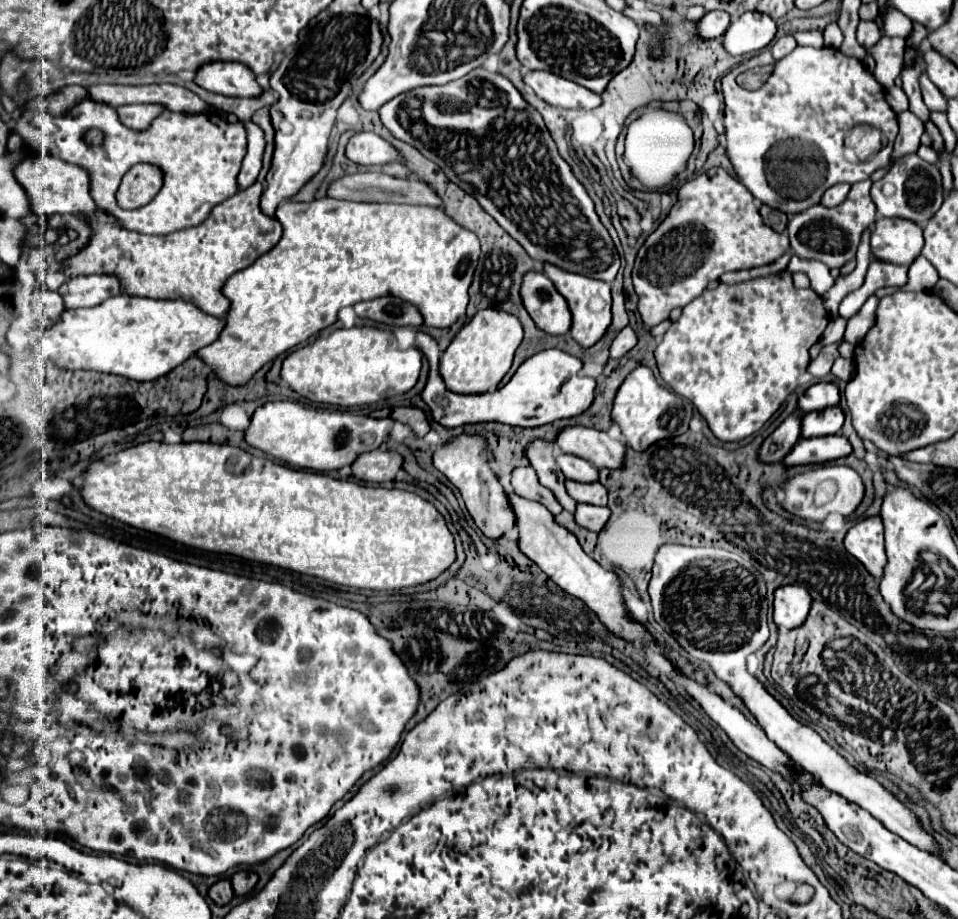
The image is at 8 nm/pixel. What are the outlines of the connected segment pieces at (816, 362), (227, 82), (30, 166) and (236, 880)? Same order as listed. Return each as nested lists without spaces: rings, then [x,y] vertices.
[[[838,343],[822,347],[820,355],[818,355],[816,359],[810,361],[810,365],[808,365],[808,373],[810,373],[812,377],[824,377],[824,375],[830,373],[832,363],[834,363],[834,359],[838,357],[838,349],[836,349],[836,347],[838,347]]]
[[[206,63],[196,71],[194,83],[206,91],[228,97],[258,97],[262,87],[256,83],[256,75],[242,63]]]
[[[42,155],[40,161],[26,159],[22,161],[16,171],[14,171],[18,183],[26,189],[30,201],[32,201],[32,211],[36,215],[54,215],[54,213],[82,213],[90,217],[96,211],[96,203],[90,195],[90,175],[84,171],[80,165],[68,165],[62,159]]]
[[[236,871],[232,875],[232,887],[234,887],[234,893],[236,895],[244,895],[248,893],[258,881],[258,875],[254,871]]]

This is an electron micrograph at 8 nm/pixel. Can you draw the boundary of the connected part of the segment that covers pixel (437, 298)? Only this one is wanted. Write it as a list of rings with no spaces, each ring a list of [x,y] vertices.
[[[324,197],[324,199],[314,199],[314,201],[308,201],[308,203],[286,201],[286,203],[282,203],[276,209],[276,217],[278,217],[278,221],[284,227],[282,239],[266,255],[258,257],[250,267],[234,273],[228,279],[228,283],[224,285],[224,295],[230,299],[232,307],[230,307],[230,313],[226,315],[226,327],[224,327],[224,331],[220,333],[220,337],[212,345],[208,345],[208,347],[204,347],[204,349],[200,349],[196,353],[208,365],[210,371],[216,371],[218,373],[218,377],[222,381],[226,381],[230,385],[242,385],[242,383],[246,383],[264,363],[276,359],[280,353],[296,347],[298,343],[304,343],[308,337],[312,337],[318,331],[326,329],[328,325],[332,325],[336,321],[336,313],[342,307],[356,305],[360,301],[368,301],[387,295],[404,299],[404,301],[408,301],[408,303],[412,303],[412,305],[416,305],[420,309],[420,313],[424,317],[424,325],[428,325],[428,327],[450,327],[452,323],[456,323],[456,319],[460,315],[466,313],[468,287],[472,283],[472,275],[474,275],[474,269],[476,269],[476,263],[478,263],[478,257],[480,257],[480,241],[478,241],[478,237],[472,231],[460,227],[452,217],[448,217],[442,207],[392,205],[392,203],[354,203],[354,201],[340,201],[340,199]]]

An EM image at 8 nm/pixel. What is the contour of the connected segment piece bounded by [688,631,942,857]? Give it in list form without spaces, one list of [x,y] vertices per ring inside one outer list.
[[[754,631],[754,637],[752,637],[746,645],[742,645],[740,649],[730,651],[730,653],[706,651],[708,657],[700,657],[698,651],[702,651],[702,649],[688,649],[688,653],[694,655],[694,657],[698,657],[700,661],[708,663],[708,665],[712,667],[712,671],[716,673],[716,677],[722,679],[722,681],[726,681],[726,683],[732,687],[732,691],[734,691],[738,697],[742,697],[742,701],[746,703],[746,707],[750,709],[750,713],[756,717],[756,721],[758,721],[758,723],[762,725],[762,729],[766,731],[768,739],[772,739],[782,751],[786,751],[788,755],[792,755],[794,763],[800,765],[802,769],[806,769],[808,773],[812,773],[828,791],[842,795],[842,797],[848,799],[850,803],[858,803],[858,805],[860,805],[862,809],[866,809],[872,817],[876,817],[888,831],[900,835],[902,839],[906,839],[908,843],[916,845],[918,849],[928,851],[928,853],[940,857],[942,847],[938,845],[938,841],[936,841],[930,833],[926,833],[926,831],[922,829],[920,819],[914,815],[914,811],[910,811],[906,805],[902,805],[902,803],[900,803],[888,789],[884,789],[874,777],[870,777],[870,775],[858,771],[856,767],[852,767],[852,765],[850,765],[836,749],[832,749],[814,729],[798,723],[798,721],[764,689],[764,685],[762,685],[754,675],[750,675],[750,673],[746,671],[746,657],[748,657],[750,653],[754,653],[756,649],[760,649],[760,647],[766,643],[768,635],[770,635],[768,631]]]

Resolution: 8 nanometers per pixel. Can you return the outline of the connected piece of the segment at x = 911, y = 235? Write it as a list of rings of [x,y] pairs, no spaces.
[[[876,219],[870,249],[872,257],[884,263],[910,265],[924,247],[924,235],[920,225],[908,219]]]

